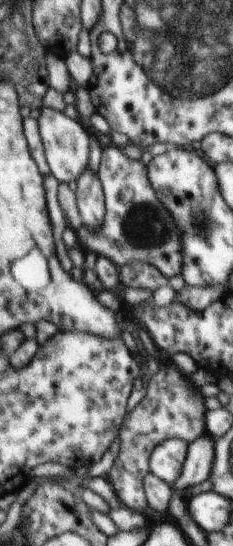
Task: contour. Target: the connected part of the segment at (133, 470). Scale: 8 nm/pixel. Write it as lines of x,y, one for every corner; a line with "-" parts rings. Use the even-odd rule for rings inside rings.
162,366
150,378
144,398
125,416
119,431
120,452
108,476
108,481
121,505
138,512
144,512
147,508
142,480
150,473
148,460
152,450
160,442
178,437
190,443
206,434
206,424
204,424
208,411
206,400
199,389
196,389
180,369
174,366

